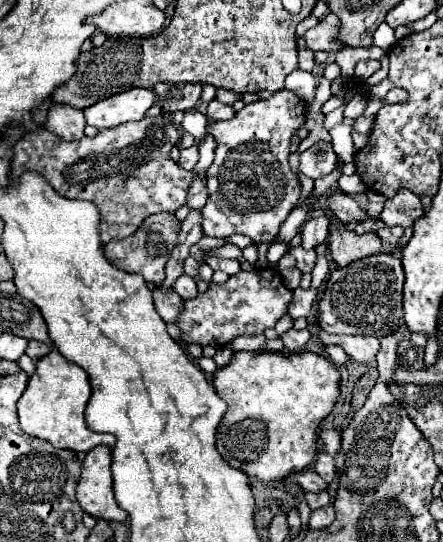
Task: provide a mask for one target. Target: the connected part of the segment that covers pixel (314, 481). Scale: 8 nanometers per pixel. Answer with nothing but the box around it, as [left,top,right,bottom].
[297,470,327,492]

